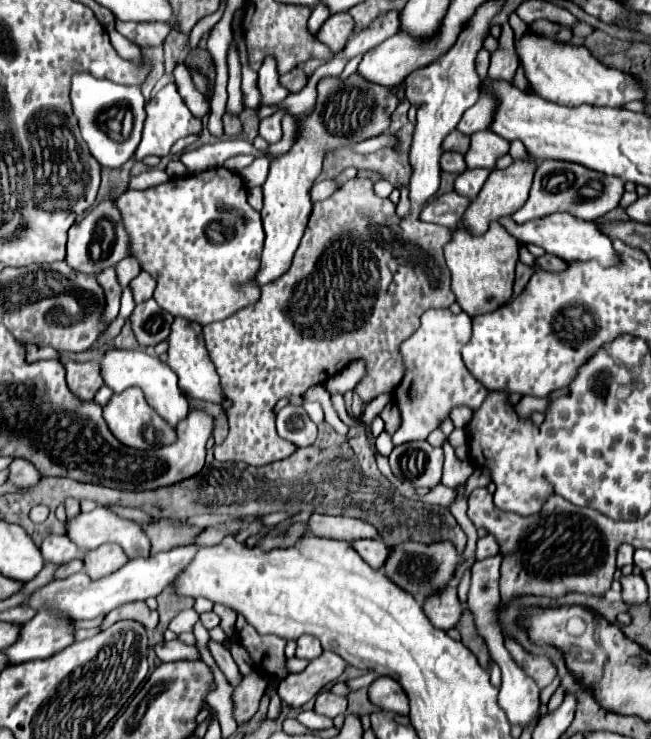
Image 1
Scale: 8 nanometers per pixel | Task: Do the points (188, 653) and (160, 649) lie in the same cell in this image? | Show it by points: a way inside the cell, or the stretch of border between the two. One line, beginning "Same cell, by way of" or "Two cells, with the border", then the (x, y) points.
Same cell, by way of (173, 653)

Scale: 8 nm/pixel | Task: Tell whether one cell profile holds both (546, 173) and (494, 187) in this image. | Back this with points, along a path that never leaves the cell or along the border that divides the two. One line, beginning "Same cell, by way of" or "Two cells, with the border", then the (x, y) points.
Two cells, with the border (512, 216), (528, 200), (538, 162)

